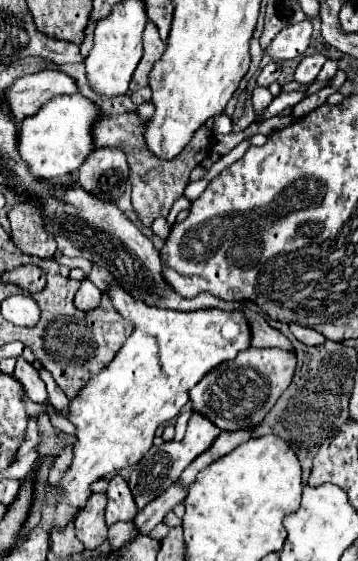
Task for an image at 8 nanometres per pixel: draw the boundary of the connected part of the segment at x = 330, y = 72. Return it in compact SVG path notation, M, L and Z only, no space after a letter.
M328 60L328 62L322 66L320 74L316 76L316 82L328 82L330 78L334 78L336 72L338 72L338 62L336 62L336 60Z

